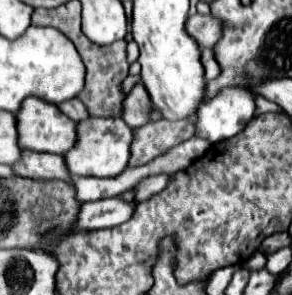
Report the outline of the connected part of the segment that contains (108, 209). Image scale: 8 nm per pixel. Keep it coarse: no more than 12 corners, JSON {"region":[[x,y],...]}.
{"region":[[121,198],[81,204],[67,234],[127,222],[135,204]]}

